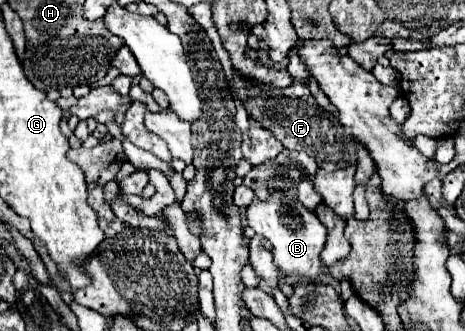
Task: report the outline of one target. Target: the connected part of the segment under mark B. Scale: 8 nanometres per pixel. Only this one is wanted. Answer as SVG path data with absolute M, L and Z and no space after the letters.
M270 186L270 196L266 200L254 198L252 204L246 208L248 224L254 228L256 234L268 238L272 242L272 254L276 266L288 278L310 278L318 280L320 274L320 252L326 242L326 226L318 220L318 216L308 210L302 202L294 198L294 194L286 194L284 190Z

